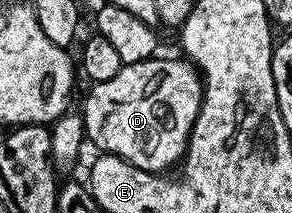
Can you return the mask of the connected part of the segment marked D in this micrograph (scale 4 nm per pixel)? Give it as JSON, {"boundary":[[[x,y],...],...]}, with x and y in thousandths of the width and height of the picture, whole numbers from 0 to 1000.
{"boundary":[[[527,268],[473,296],[432,296],[411,343],[380,380],[322,390],[301,418],[284,535],[291,545],[291,629],[301,667],[322,671],[336,714],[401,728],[421,756],[462,775],[493,803],[565,812],[579,779],[616,770],[647,685],[647,634],[675,563],[688,507],[695,376],[688,338],[630,268],[551,277]]]}

